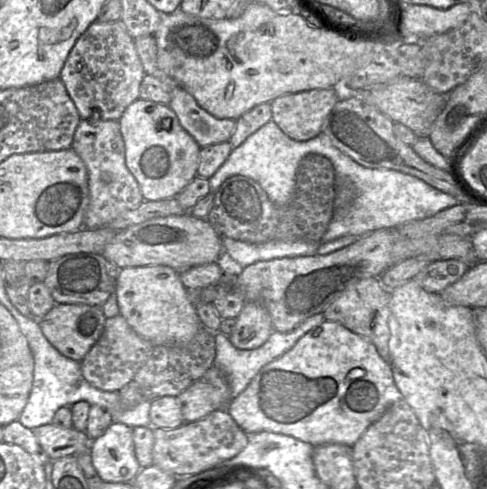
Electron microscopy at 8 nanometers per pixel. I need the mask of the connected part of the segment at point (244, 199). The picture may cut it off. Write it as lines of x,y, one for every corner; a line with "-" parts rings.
308,154
298,164
295,189
286,204
273,203
255,180
234,175
227,178
216,191
206,220
220,237
248,243
270,240
321,241
334,217
335,190
336,175
331,161
319,154

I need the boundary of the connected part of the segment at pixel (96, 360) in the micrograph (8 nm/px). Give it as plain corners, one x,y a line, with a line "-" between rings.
122,315
106,318
102,334
80,362
82,375
95,388
119,391
132,382
136,372
150,358
153,348
153,344
138,335

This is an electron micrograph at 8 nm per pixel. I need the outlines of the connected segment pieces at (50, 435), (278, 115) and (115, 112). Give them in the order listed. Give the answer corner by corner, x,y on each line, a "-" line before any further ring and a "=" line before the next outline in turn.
46,424
32,431
51,461
89,449
91,441
86,432
78,431
73,427
62,428
=
336,88
312,89
274,99
272,120
291,139
307,141
318,136
339,101
=
119,21
93,22
77,39
71,49
59,78
76,106
81,119
119,120
125,109
139,98
140,84
145,75
137,54
134,39

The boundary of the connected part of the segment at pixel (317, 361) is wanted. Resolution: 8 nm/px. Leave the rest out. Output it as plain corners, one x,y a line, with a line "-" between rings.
325,319
289,351
265,365
246,389
231,400
226,410
246,433
269,431
292,436
313,446
335,443
353,446
390,405
402,398
390,363
381,357
375,345
341,323

